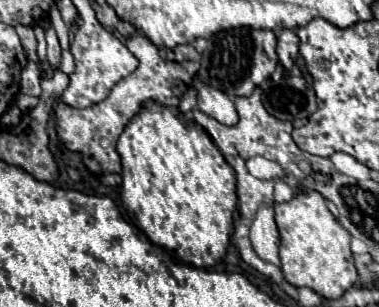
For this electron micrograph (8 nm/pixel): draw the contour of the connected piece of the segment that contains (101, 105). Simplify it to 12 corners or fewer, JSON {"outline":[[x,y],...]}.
{"outline":[[127,40],[139,68],[87,108],[59,104],[57,136],[93,174],[121,172],[117,138],[139,106],[177,106],[193,46]]}

